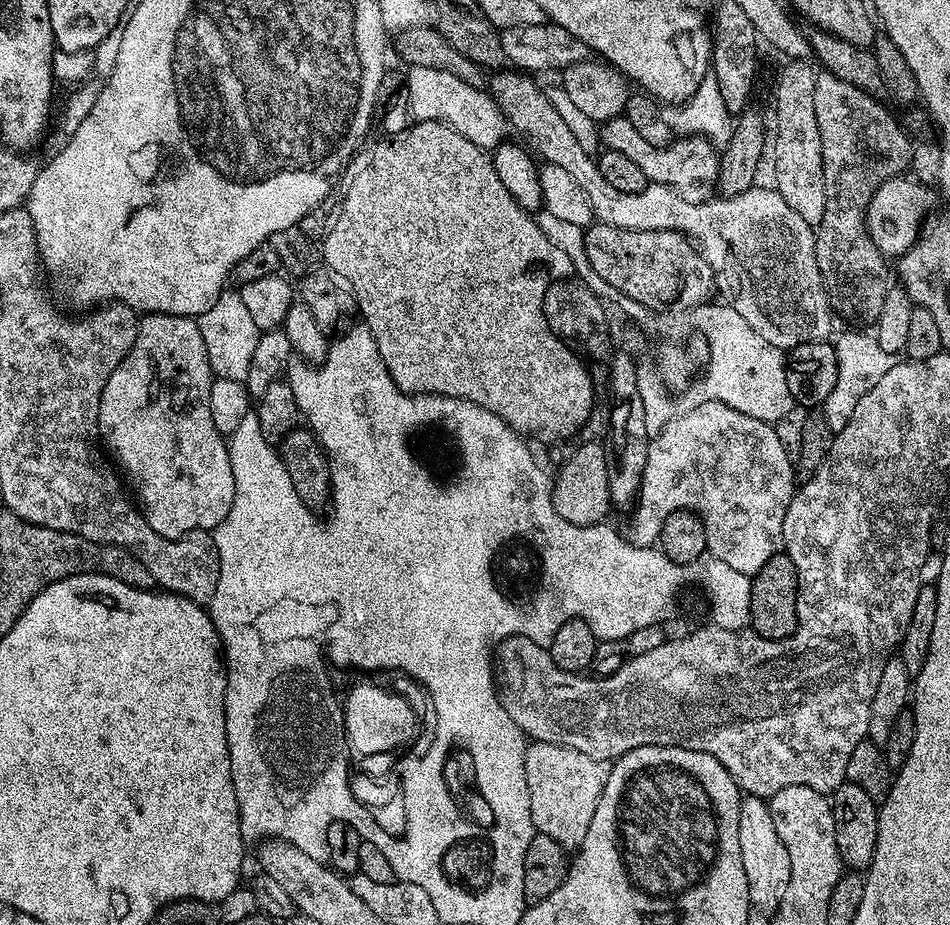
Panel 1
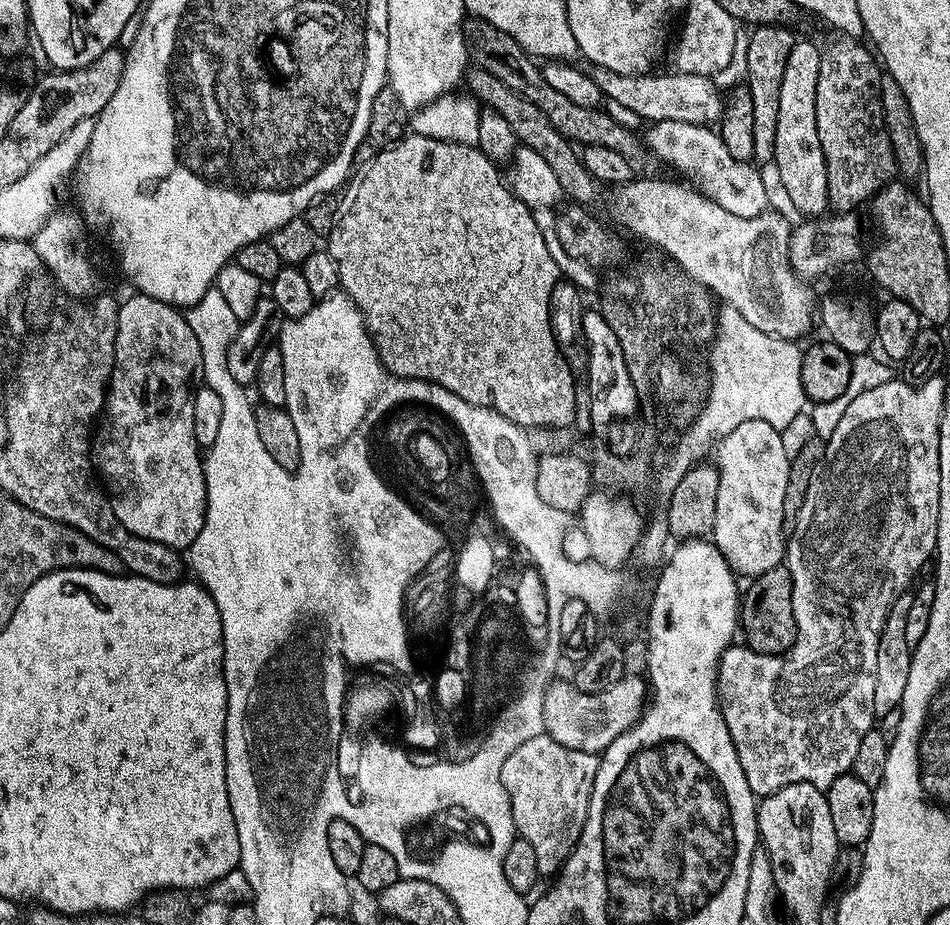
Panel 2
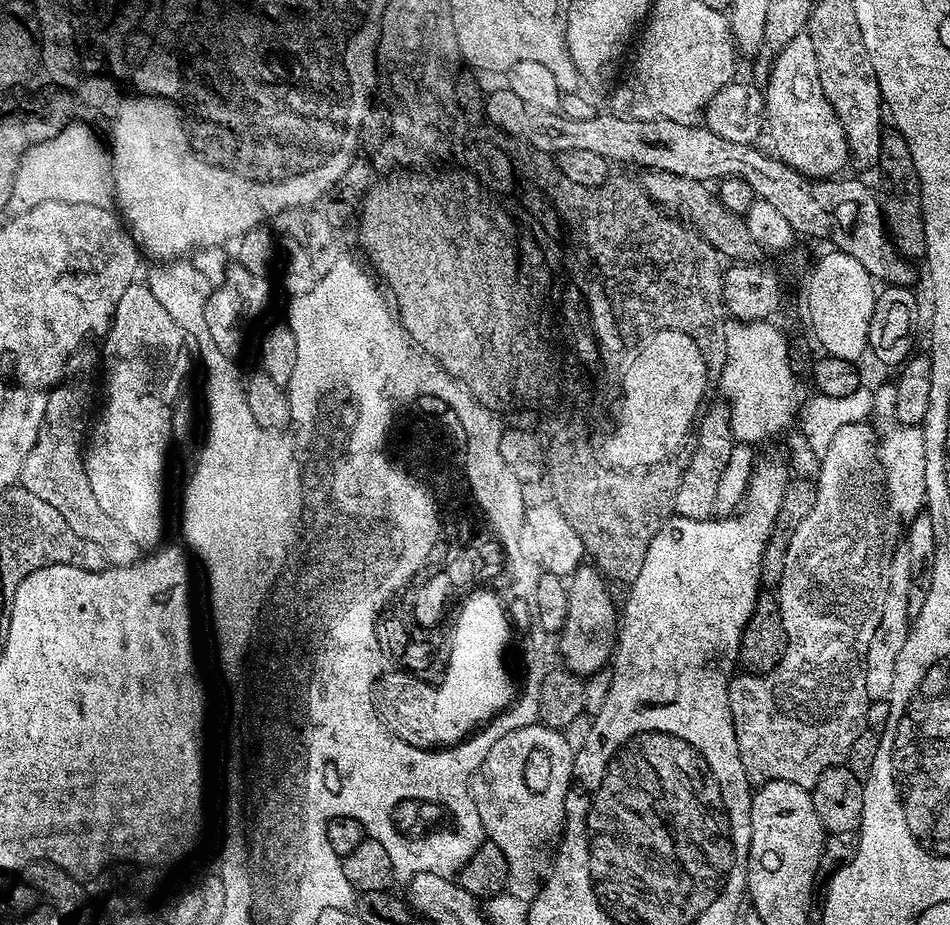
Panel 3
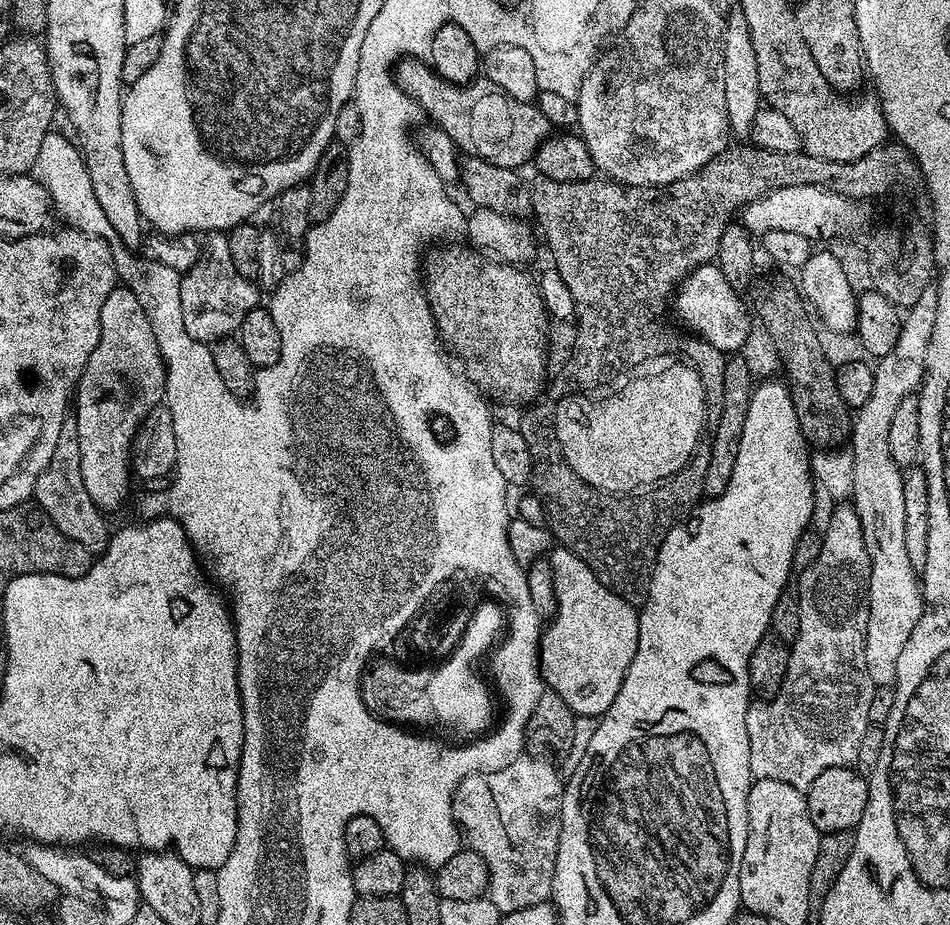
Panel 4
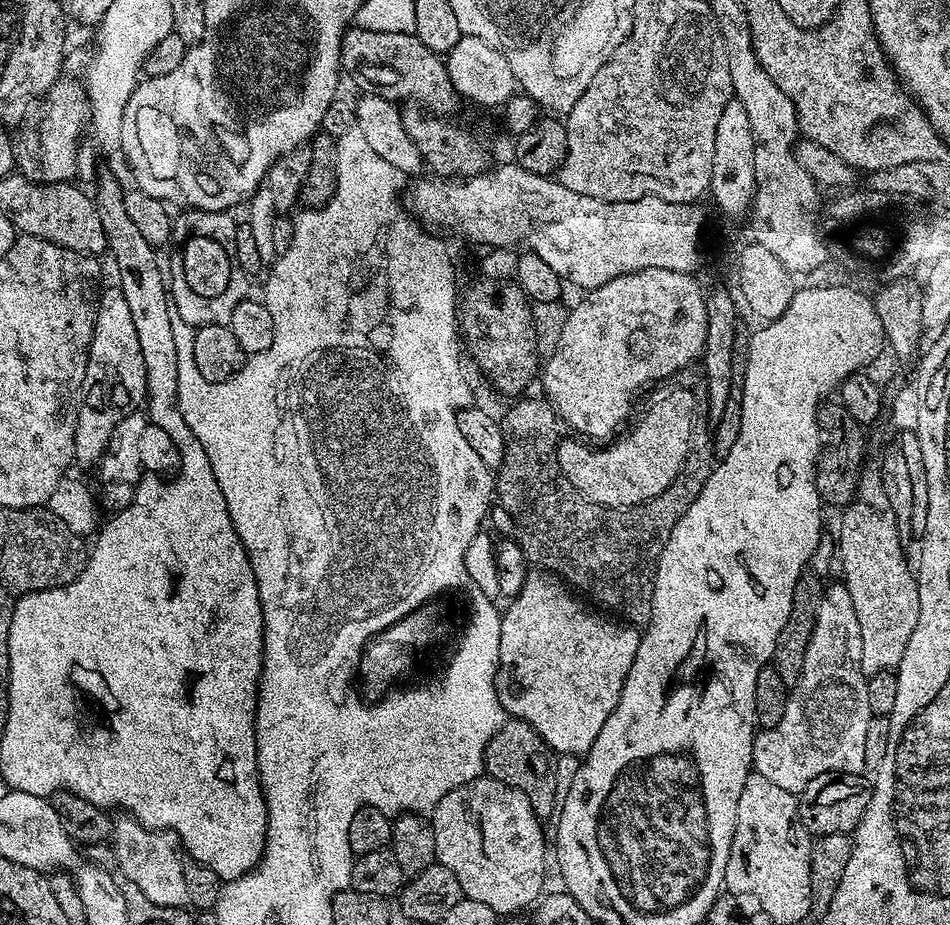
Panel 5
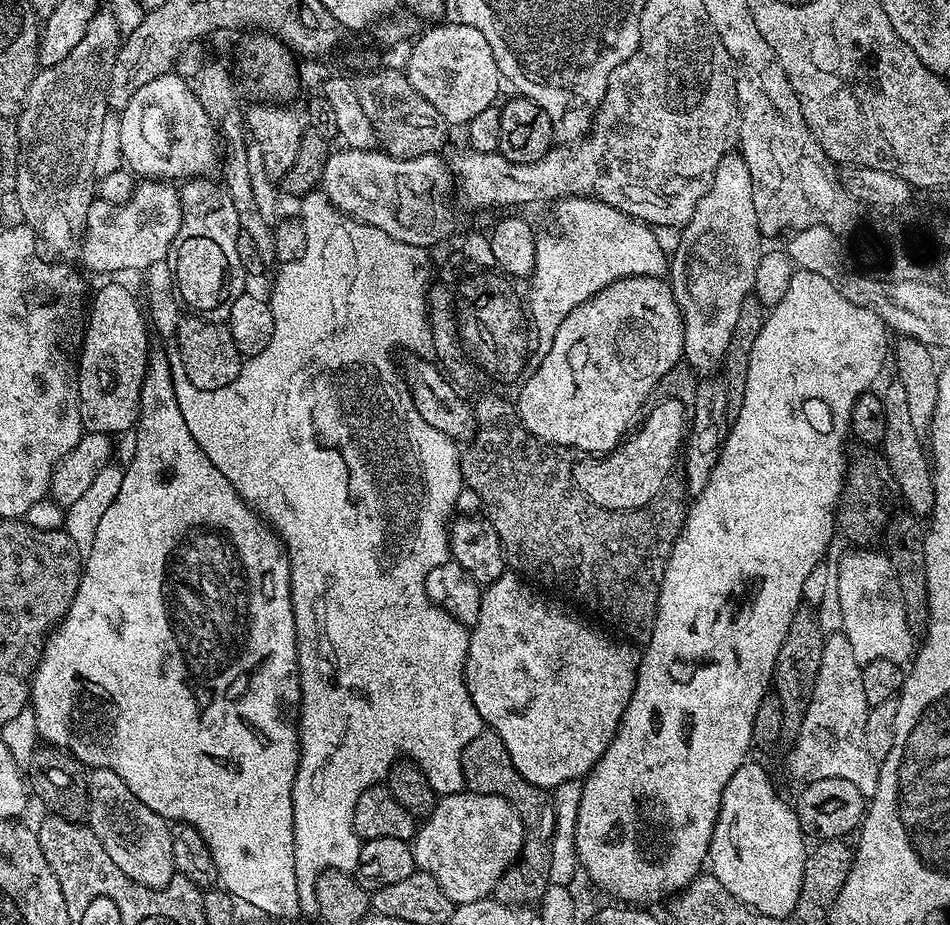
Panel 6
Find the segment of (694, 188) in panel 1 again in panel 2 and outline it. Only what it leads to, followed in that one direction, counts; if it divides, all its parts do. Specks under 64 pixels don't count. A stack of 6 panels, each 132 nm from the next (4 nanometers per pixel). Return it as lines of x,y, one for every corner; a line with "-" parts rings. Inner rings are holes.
658,122
649,127
648,140
646,136
646,148
652,152
664,164
669,164
676,172
681,172
683,179
689,185
695,186
705,196
710,197
715,204
722,206
722,210
730,210
730,214
738,214
738,218
754,218
769,211
768,188
764,180
755,172
757,169
751,163
736,160
730,151
726,150
726,143
720,137
719,131
702,124
690,122

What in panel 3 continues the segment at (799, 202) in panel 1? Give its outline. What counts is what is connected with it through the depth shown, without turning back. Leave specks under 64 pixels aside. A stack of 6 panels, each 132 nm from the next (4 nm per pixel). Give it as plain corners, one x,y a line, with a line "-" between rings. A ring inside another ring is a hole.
806,34
794,38
772,61
772,73
766,81
766,128
776,143
775,155
795,172
813,180
826,180
849,167
846,134
822,90
818,54
814,54
814,42

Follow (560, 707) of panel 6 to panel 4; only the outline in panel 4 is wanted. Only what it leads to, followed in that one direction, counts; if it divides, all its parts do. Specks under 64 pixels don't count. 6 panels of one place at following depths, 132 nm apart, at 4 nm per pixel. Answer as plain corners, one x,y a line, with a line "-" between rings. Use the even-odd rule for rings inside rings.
553,547
546,559
552,568
554,615
547,621
540,638
540,677
569,712
580,718
599,718
611,706
614,698
618,698
626,670
630,662
634,662
634,654
638,650
640,613
604,585
594,570
590,570
590,566
586,566
586,562
582,562
582,558
578,558
578,554
569,548

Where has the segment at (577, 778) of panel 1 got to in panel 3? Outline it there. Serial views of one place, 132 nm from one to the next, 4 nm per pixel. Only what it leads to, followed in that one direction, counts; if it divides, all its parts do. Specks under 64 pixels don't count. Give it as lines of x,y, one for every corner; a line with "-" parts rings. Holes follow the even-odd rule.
535,722
526,728
518,729
501,741
486,760
484,793
479,793
476,805
480,811
487,839
502,854
508,863
506,892
513,900
530,902
542,890
548,873
552,871
554,857
566,827
566,813
570,789
574,784
576,757
574,747
563,731
549,728
543,722

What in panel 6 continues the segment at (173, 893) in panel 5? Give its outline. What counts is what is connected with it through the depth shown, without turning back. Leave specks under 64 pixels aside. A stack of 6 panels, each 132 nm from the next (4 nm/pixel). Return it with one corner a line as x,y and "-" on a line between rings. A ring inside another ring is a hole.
95,768
88,778
86,824
102,848
132,881
147,888
165,888
176,875
169,821
150,810
112,770

